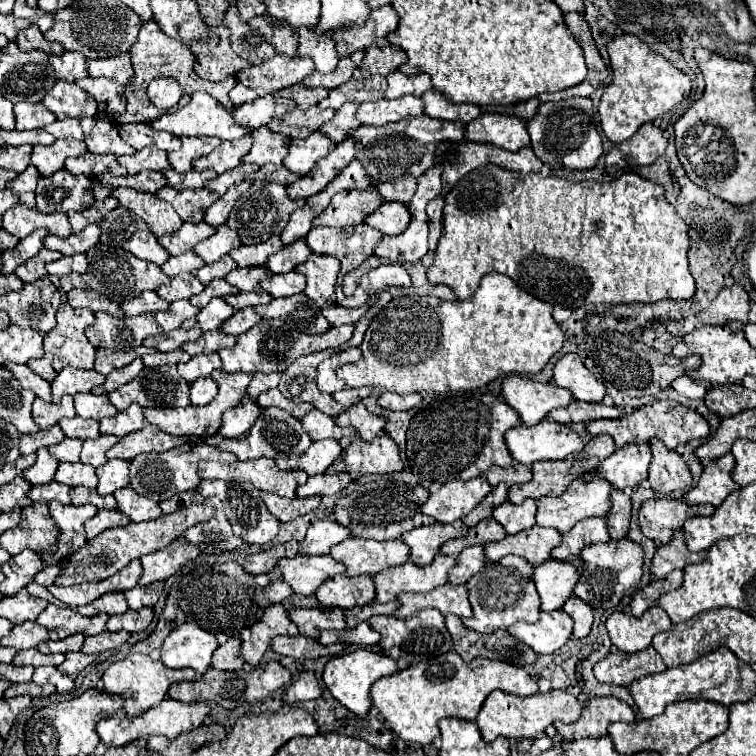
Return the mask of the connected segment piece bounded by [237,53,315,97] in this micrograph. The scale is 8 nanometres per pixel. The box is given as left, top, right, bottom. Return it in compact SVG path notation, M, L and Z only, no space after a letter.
M275 53L271 59L243 69L237 73L237 79L257 91L259 97L271 95L273 91L279 91L279 87L289 87L291 83L301 83L315 65L307 57L289 57L285 53Z

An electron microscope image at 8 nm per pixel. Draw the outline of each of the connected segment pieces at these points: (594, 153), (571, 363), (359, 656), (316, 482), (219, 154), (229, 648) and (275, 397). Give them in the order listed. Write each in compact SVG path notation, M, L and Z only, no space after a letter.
M569 97L555 103L541 103L537 115L527 123L533 153L551 165L551 169L565 167L569 171L587 171L597 165L601 155L601 137L595 125L593 103L589 97Z
M575 353L563 355L553 367L553 381L557 387L565 387L579 401L601 401L605 387L593 377L593 373L583 365L581 357Z
M355 649L351 653L345 653L341 657L335 657L331 659L327 665L325 665L325 671L323 671L323 681L327 685L327 689L331 691L331 695L343 705L347 707L349 711L353 711L357 717L365 717L369 707L371 707L371 697L369 697L369 689L371 685L381 679L381 677L387 677L387 675L393 675L397 673L397 663L387 659L385 655L381 653L375 653L375 651L369 651L369 649Z
M319 473L319 475L309 477L305 485L299 485L297 487L297 495L299 497L309 497L309 495L337 495L349 481L351 481L351 477L347 473L337 473L337 475Z
M245 135L243 139L235 139L235 141L221 141L221 145L217 149L213 149L209 155L197 157L193 161L195 169L213 169L217 173L235 169L241 165L243 155L251 149L251 137Z
M229 637L227 643L223 643L215 651L211 667L219 669L219 671L239 671L239 669L243 669L243 657L239 655L239 645L241 645L241 639Z
M269 389L269 391L265 391L263 395L259 395L257 403L259 403L259 407L261 407L261 409L271 407L271 405L281 407L281 409L285 409L285 411L293 411L293 409L295 409L293 401L285 399L285 397L281 395L281 391L279 391L279 389Z

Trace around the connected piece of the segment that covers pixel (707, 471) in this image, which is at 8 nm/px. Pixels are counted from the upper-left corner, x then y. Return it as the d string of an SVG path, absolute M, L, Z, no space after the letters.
M731 453L707 463L703 467L699 483L687 491L685 501L689 505L709 503L713 507L719 507L729 493L739 489L739 485L731 479L733 467L735 467L735 459Z

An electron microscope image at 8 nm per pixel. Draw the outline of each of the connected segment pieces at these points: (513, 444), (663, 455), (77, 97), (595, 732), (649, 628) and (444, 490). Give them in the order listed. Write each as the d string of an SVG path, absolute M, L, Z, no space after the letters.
M549 417L533 427L513 427L505 433L505 443L511 457L521 465L567 459L571 453L583 449L581 437L571 427L555 423Z
M651 439L653 461L649 467L651 489L661 495L671 495L673 491L691 487L691 471L677 451L671 451L659 439Z
M59 79L43 97L43 105L51 109L57 119L67 119L67 117L95 117L97 115L97 105L87 91L83 91L79 85L69 83L65 79Z
M597 697L585 705L581 717L575 723L565 725L561 721L555 721L555 729L561 733L565 741L577 741L585 737L607 735L607 727L615 721L627 721L627 723L635 721L633 709L621 699Z
M659 605L647 609L641 619L615 611L605 623L611 643L625 653L637 653L647 649L651 645L651 639L657 633L667 631L671 625L671 619Z
M483 477L471 481L451 481L429 495L421 513L441 523L453 523L473 511L489 491L491 485L485 483Z

